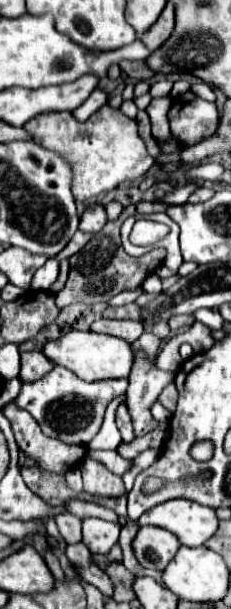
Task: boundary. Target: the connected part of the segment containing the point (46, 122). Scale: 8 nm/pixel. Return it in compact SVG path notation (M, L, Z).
M101 106L85 122L77 122L71 112L51 112L35 116L35 120L29 120L23 128L31 132L39 146L59 152L67 164L71 164L73 196L77 202L85 202L101 192L111 192L121 182L145 178L149 168L155 164L155 158L149 156L147 146L139 136L137 122L111 106Z

